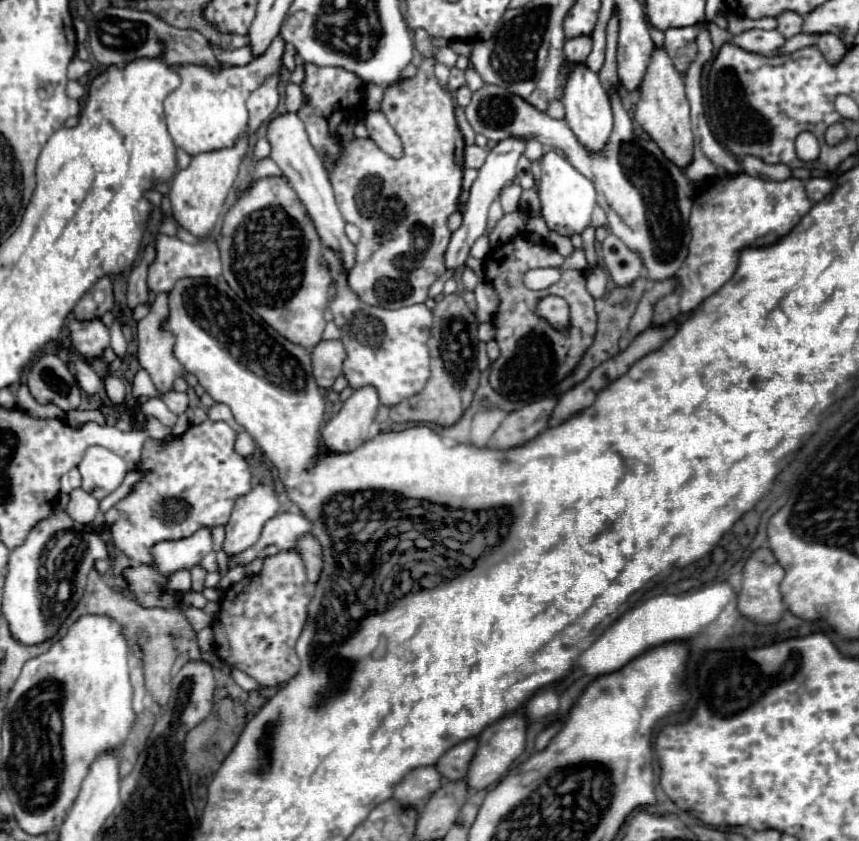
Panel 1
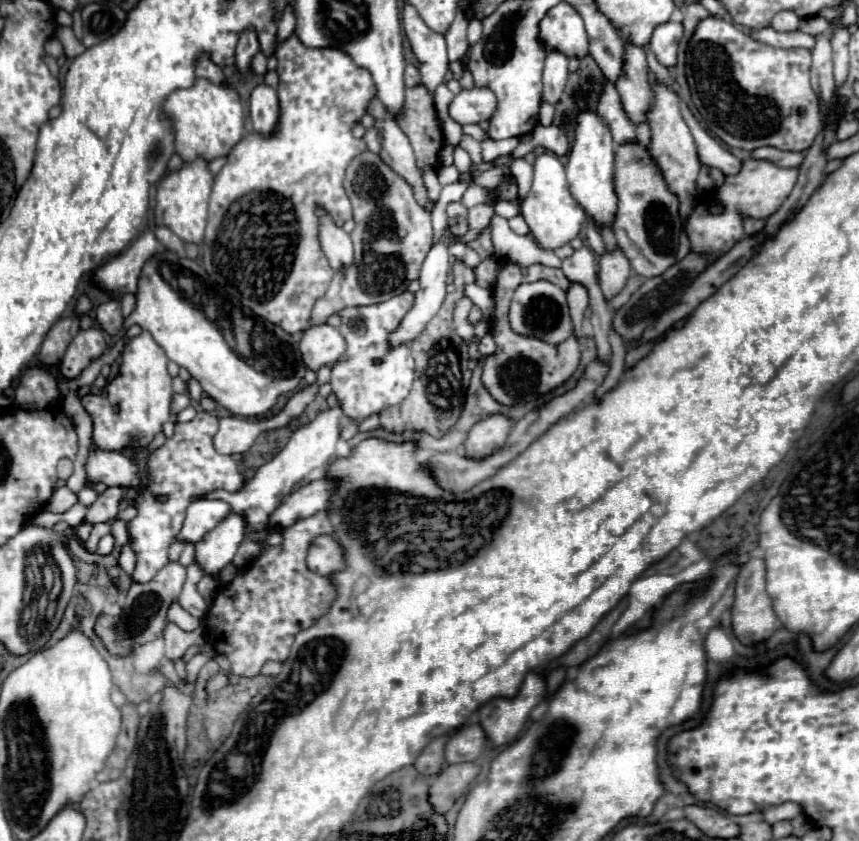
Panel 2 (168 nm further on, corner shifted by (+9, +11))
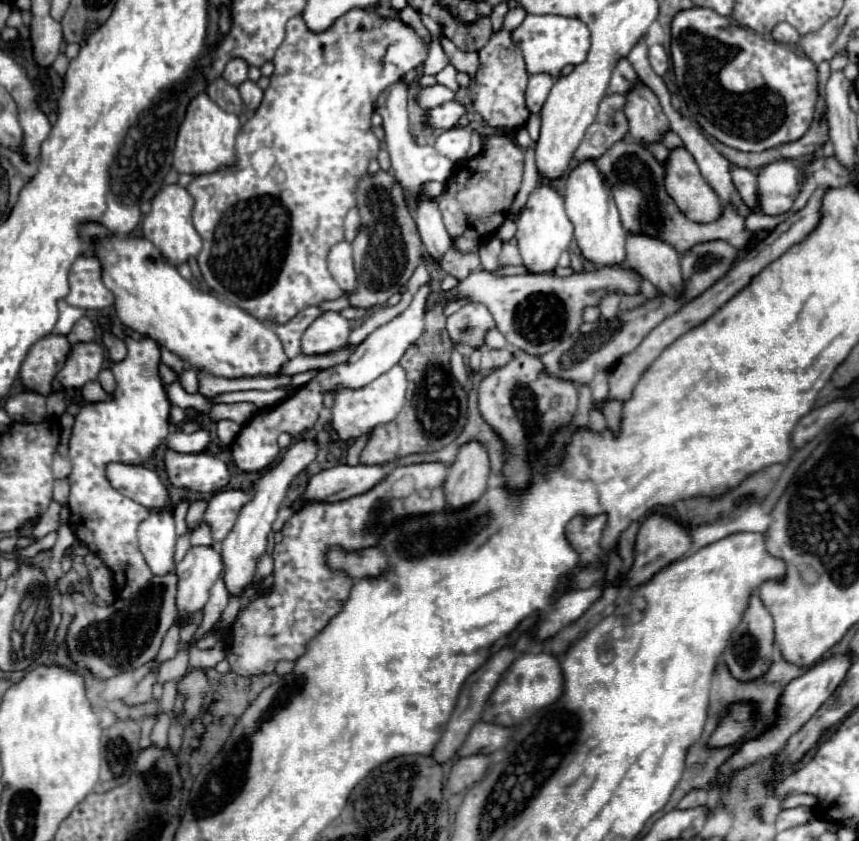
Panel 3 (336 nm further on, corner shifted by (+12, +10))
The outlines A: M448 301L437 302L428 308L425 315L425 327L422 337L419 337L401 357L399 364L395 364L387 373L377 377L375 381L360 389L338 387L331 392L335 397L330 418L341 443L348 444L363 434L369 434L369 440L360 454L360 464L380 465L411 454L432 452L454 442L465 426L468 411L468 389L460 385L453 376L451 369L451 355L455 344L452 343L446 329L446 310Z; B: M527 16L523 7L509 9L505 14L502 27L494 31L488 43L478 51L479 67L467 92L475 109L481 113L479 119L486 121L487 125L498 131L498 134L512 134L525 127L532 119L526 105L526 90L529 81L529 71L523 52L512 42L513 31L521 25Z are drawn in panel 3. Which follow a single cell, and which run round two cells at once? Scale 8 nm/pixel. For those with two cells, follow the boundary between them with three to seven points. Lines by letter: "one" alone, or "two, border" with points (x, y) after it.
A: two, border (397, 364), (406, 375), (405, 402), (399, 412), (389, 422), (379, 423), (370, 434)
B: one

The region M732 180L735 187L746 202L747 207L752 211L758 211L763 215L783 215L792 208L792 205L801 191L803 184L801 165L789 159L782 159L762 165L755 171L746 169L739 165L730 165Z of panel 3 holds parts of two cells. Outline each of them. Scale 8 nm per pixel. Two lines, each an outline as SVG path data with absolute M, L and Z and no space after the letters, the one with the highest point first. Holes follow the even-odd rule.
M783 158L752 171L757 178L755 211L769 216L787 213L802 189L800 170L799 162Z
M730 165L732 180L735 184L735 187L739 190L739 193L746 202L749 209L756 210L757 205L757 196L756 196L756 187L757 187L757 178L751 170L741 167L739 165Z

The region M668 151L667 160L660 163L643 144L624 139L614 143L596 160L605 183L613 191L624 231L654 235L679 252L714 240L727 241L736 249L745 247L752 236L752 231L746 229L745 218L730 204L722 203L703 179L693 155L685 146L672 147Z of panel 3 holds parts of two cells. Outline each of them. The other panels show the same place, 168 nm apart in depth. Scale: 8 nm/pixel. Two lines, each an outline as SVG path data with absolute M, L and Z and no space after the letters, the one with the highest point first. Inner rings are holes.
M630 139L618 141L604 151L596 162L604 175L605 183L613 191L625 232L654 235L679 252L688 251L698 243L714 240L727 241L739 249L745 247L752 236L752 231L746 229L745 218L740 217L730 204L724 204L720 219L711 223L693 223L685 218L665 189L663 164L650 151L646 151L643 144Z
M685 146L672 147L668 151L667 160L662 163L664 186L675 205L681 210L682 215L693 223L700 224L707 224L720 219L724 204L703 179L693 155L685 149Z

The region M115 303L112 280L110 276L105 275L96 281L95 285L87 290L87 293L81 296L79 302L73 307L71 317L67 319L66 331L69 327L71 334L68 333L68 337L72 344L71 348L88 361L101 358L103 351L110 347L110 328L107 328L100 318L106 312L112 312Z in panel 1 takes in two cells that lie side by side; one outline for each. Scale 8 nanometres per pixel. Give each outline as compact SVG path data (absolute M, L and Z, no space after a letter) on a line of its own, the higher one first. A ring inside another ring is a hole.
M105 275L81 296L73 307L71 317L77 320L101 318L106 312L112 312L115 303L112 280Z
M100 318L89 320L67 319L66 331L74 352L91 361L101 358L103 351L110 347L110 328L103 324Z

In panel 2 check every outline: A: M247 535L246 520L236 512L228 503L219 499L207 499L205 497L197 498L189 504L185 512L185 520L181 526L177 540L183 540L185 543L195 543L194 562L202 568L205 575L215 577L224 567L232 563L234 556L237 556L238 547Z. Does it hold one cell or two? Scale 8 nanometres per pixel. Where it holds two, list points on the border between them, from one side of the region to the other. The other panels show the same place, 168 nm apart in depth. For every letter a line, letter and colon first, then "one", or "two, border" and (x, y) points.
A: two, border (231, 510), (215, 526), (194, 542)

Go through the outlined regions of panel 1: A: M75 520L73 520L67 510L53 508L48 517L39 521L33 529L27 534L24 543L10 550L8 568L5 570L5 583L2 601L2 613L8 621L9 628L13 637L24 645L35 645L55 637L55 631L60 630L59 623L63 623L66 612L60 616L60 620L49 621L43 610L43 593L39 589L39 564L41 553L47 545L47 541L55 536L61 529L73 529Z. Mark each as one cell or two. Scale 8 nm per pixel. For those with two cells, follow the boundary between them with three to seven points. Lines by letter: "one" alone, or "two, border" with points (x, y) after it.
A: one

